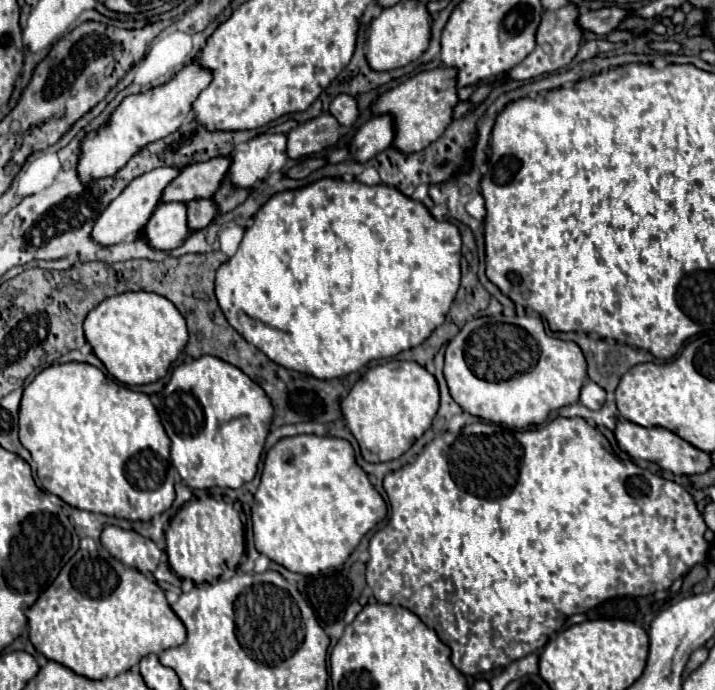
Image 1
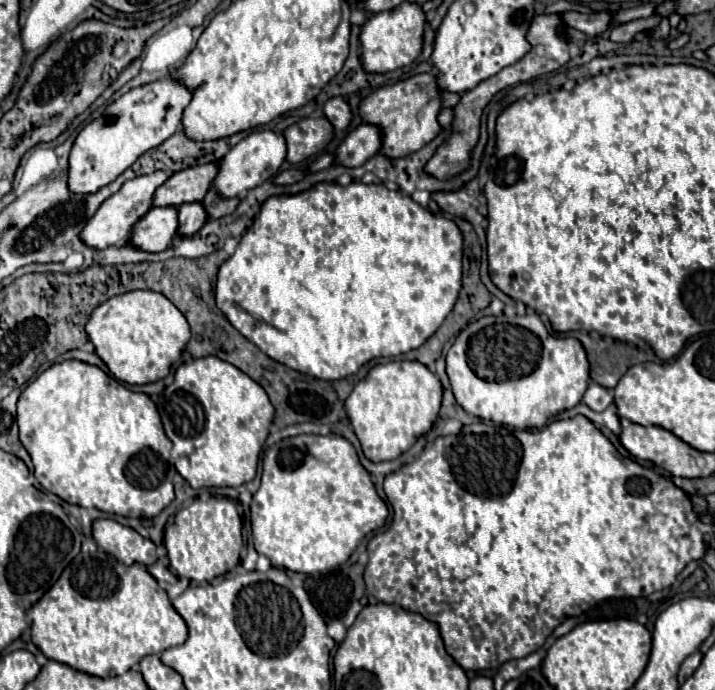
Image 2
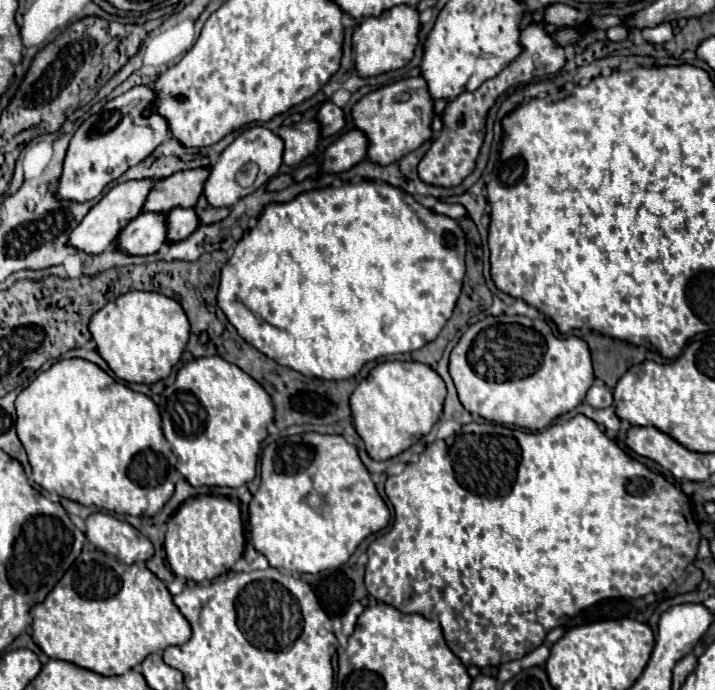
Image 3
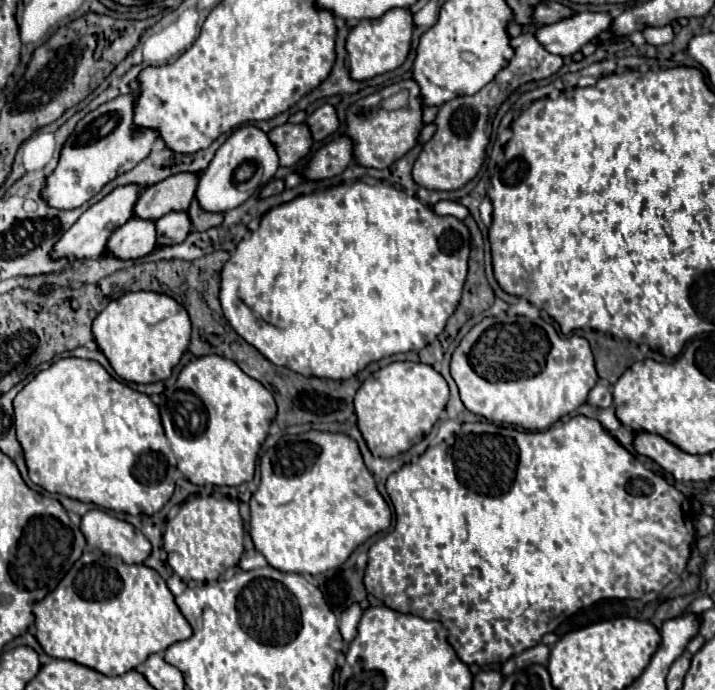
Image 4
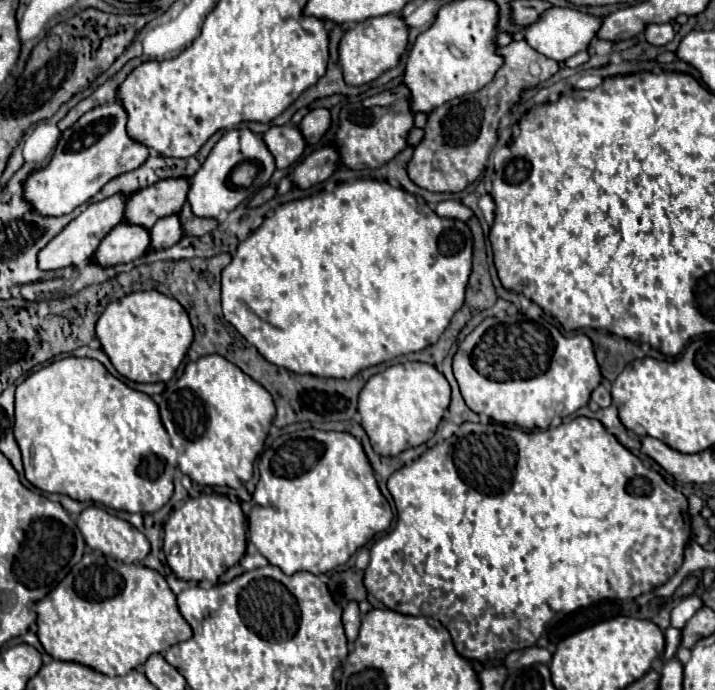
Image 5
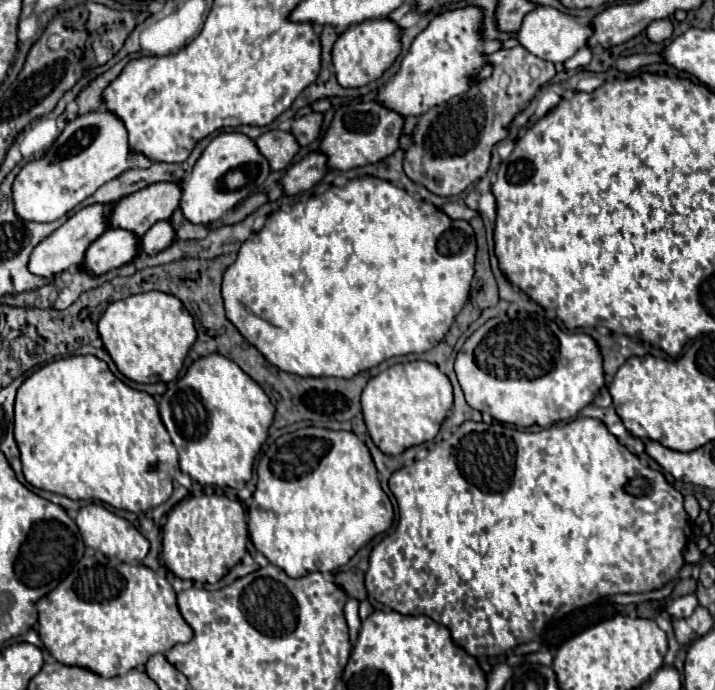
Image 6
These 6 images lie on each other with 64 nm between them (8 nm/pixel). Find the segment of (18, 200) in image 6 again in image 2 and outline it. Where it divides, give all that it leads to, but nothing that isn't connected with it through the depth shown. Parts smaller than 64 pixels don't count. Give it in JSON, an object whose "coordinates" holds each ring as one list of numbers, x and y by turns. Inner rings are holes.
{"coordinates":[[172,76,158,80,158,82,150,82,138,88,132,88,130,92,126,92,124,96,120,96,118,100,114,100,112,104,106,106,104,114,90,120,76,136,72,150,70,150,70,158,68,158,68,190,76,192,76,194,92,194,98,192,100,188,104,188,106,184,110,184,112,180,116,180,128,166,132,166,144,152,160,146,164,140,168,140,178,128,180,128,180,116,182,110,188,106,188,102,192,100,192,94,186,86,178,84]]}

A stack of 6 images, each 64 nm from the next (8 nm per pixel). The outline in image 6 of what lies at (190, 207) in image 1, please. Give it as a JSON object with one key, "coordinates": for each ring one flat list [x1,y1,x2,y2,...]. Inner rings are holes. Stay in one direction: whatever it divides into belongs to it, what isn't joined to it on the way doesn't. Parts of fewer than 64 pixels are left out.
{"coordinates":[[160,220,140,238,138,248,140,248,140,252,144,252,148,256,154,256,156,252,162,252,172,242,174,242,174,230,172,230,170,222]]}

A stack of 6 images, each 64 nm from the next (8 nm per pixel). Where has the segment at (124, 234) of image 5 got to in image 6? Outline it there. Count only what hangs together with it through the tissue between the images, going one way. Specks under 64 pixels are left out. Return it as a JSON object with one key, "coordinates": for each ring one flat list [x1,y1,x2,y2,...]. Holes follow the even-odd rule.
{"coordinates":[[108,228,86,250,82,268,92,276,102,276,128,264,138,254,138,238,132,232]]}

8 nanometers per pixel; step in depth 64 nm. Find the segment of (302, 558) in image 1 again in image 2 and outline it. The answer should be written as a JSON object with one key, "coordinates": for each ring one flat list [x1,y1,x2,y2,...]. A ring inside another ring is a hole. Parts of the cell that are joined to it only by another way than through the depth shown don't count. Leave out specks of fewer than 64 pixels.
{"coordinates":[[300,434,282,440,264,450,262,458,262,484,252,498,252,536,258,554,268,556,272,566,292,572,316,574,342,566,358,542,372,530,384,526,388,518,388,506,378,496,370,474,360,464,358,454,354,458,354,446,342,436,316,436]]}

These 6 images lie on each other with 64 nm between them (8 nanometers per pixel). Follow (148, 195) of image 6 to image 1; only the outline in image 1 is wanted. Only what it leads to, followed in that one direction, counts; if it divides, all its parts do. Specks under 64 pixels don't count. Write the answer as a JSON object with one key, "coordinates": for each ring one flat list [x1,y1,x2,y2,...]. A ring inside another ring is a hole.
{"coordinates":[[212,158,180,170,180,176,164,188,160,202,190,202,196,198,210,198,222,184,230,166,230,158]]}

